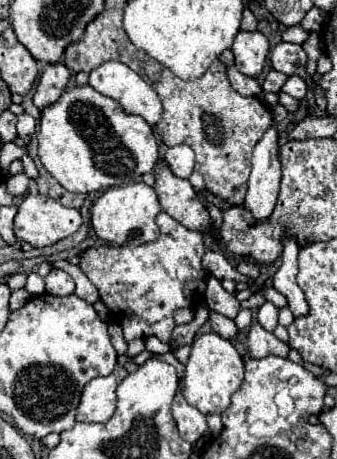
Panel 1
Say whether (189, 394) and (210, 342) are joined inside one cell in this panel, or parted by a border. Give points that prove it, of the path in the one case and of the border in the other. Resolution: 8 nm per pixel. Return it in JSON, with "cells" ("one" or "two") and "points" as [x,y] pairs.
{"cells":"one","points":[[194,388],[205,366]]}

